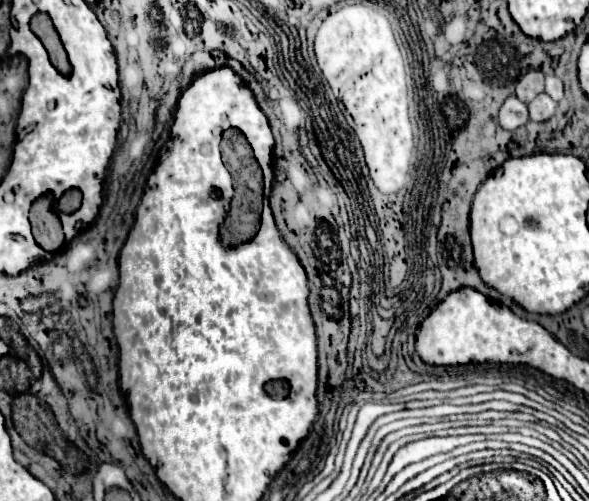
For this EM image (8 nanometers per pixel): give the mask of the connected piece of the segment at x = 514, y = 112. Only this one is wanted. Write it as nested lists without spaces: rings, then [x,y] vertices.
[[[511,96],[503,102],[501,110],[499,110],[499,124],[505,130],[517,130],[519,126],[529,122],[529,112],[527,112],[527,104],[521,102],[517,96]]]

